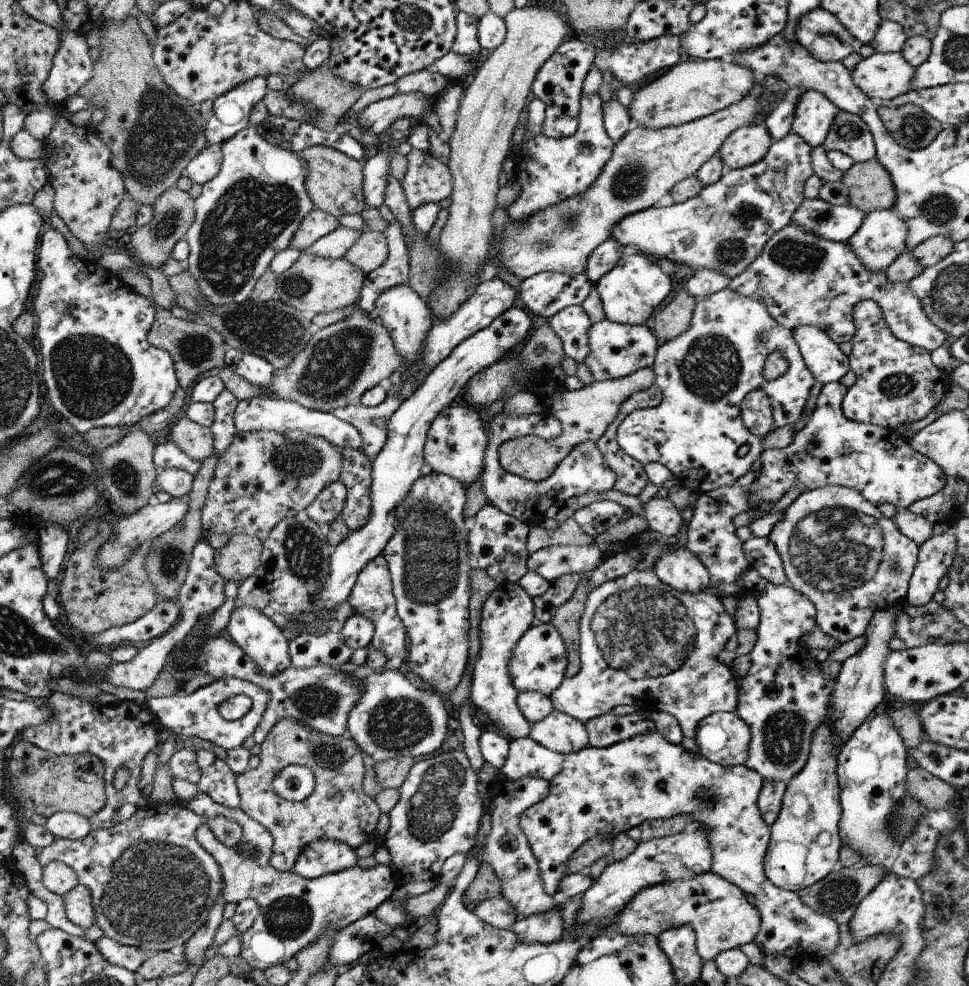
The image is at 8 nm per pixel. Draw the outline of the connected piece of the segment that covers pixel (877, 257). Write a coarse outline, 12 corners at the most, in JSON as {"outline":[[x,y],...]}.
{"outline":[[872,210],[847,242],[880,272],[907,252],[906,222]]}

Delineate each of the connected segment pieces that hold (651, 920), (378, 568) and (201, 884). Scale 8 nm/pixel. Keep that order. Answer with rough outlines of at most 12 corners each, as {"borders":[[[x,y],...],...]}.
{"borders":[[[710,871],[644,888],[609,930],[628,936],[692,924],[714,961],[752,943],[760,912]],[[379,555],[360,572],[348,602],[374,624],[380,671],[408,656],[407,626],[394,581]],[[149,805],[35,850],[75,869],[94,925],[149,954],[183,948],[224,891],[188,806]]]}

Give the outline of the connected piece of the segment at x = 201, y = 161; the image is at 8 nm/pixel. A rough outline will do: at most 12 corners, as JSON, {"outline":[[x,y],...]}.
{"outline":[[221,144],[208,145],[183,175],[204,185],[218,174]]}

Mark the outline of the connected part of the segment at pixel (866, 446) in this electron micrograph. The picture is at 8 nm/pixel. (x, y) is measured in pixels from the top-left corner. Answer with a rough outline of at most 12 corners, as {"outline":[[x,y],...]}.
{"outline":[[826,383],[806,425],[765,450],[750,506],[794,486],[906,509],[944,471],[896,428],[848,420]]}

